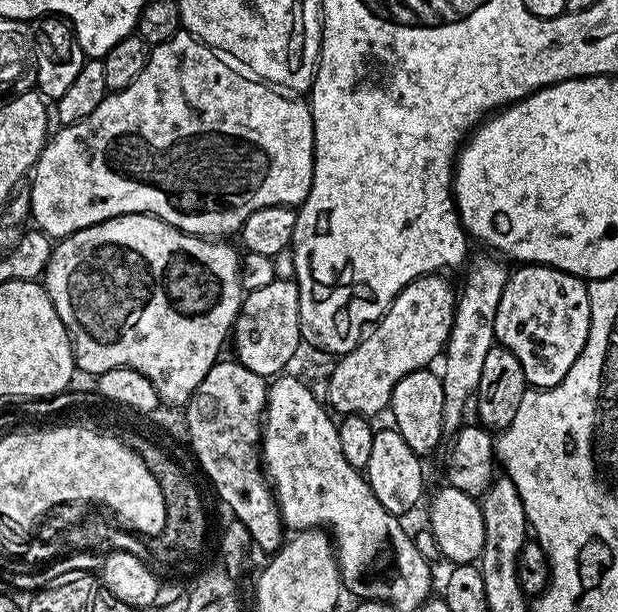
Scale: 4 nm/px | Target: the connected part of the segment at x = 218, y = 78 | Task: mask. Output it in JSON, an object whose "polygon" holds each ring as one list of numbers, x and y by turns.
{"polygon":[[184,30,178,31,170,40,164,40,162,44,156,45,150,51,147,66,143,66,143,74,139,74,139,78,135,78,131,86,118,92,110,92,103,98,103,102,99,102,98,108,92,114,87,114,87,118,83,118,83,122,58,127,45,141,45,148,33,168,31,183,28,185,33,211,31,220,36,231,58,241,79,230,87,230,87,226,95,226,104,220,143,212,147,216,157,216,189,236,229,238,232,232,233,235,240,233,243,222,247,222,247,218,251,218,255,210,263,210,263,206,300,206,307,198,313,181,313,115,309,105,296,95,286,94,244,71,241,73,236,70,241,71,228,59,218,55,208,44,202,44,197,37,190,36]]}

